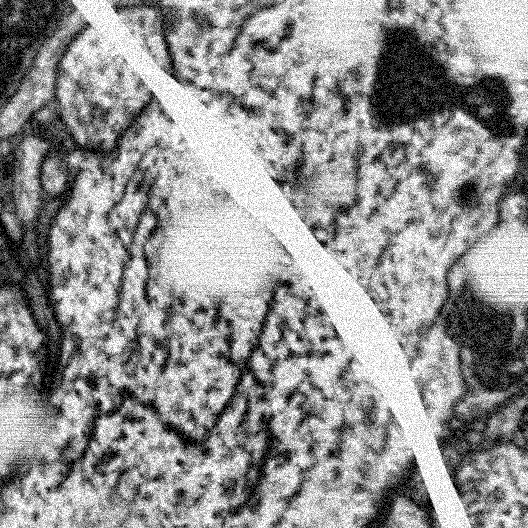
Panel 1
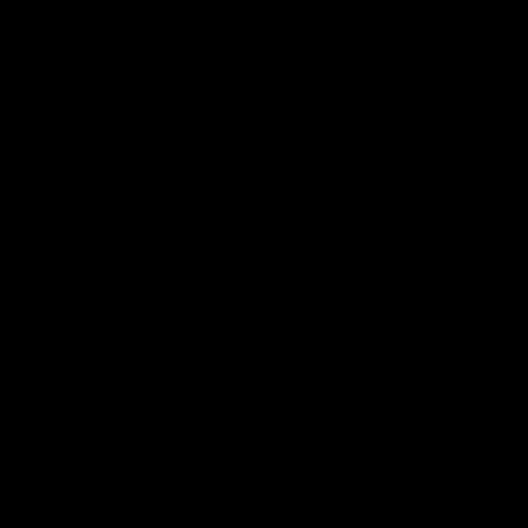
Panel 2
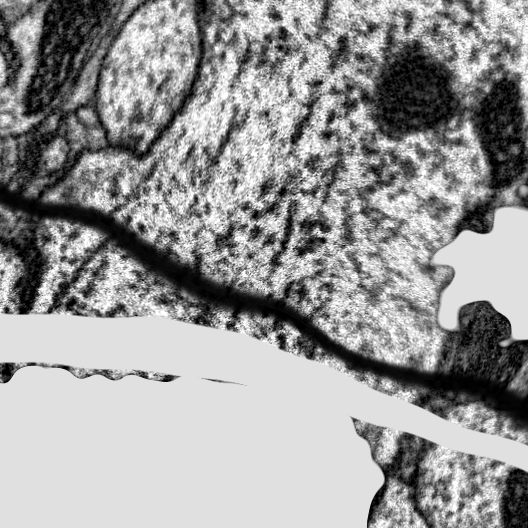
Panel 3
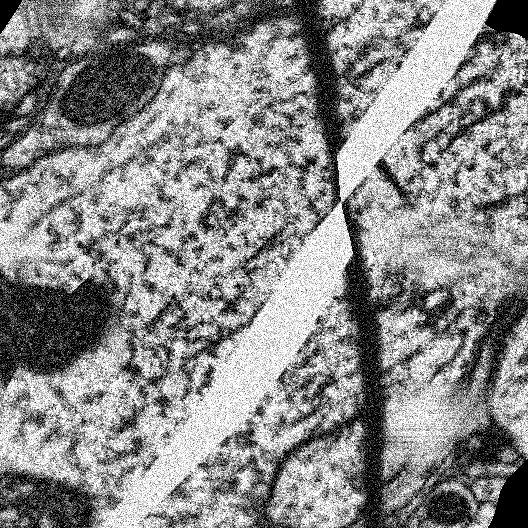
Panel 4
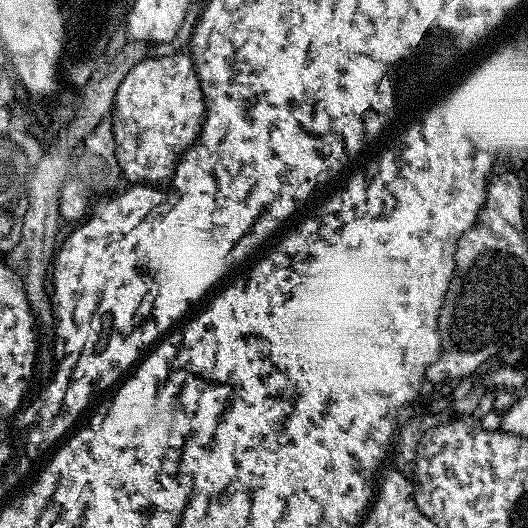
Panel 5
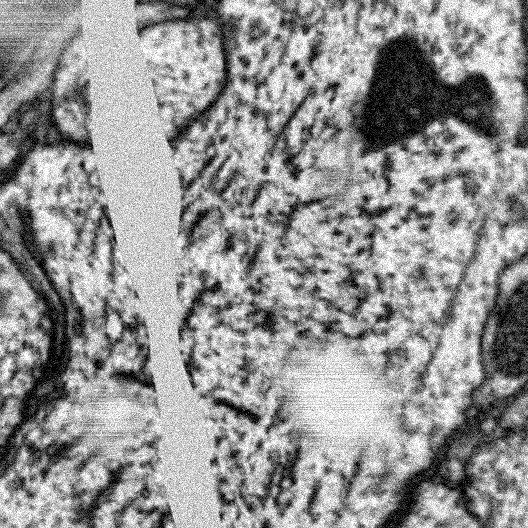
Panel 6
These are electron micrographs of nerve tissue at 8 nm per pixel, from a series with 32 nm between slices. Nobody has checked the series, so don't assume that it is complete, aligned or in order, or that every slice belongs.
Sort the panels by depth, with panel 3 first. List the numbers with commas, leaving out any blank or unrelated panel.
3, 1, 6, 4, 5

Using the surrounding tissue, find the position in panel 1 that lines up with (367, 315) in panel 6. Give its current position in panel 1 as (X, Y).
(313, 335)

